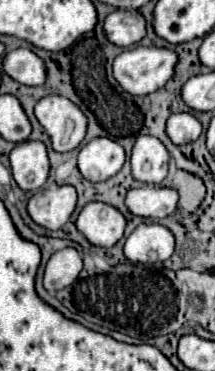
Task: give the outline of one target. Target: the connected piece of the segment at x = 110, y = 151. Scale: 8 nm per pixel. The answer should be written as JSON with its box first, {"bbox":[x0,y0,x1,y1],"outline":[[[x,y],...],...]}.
{"bbox":[78,138,124,182],"outline":[[[94,138],[78,152],[78,170],[90,182],[104,182],[116,176],[124,164],[124,148],[112,138]]]}

